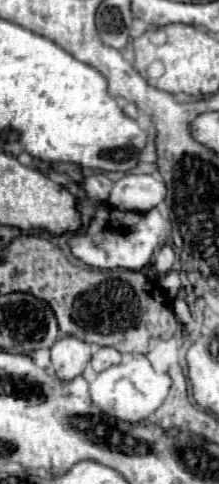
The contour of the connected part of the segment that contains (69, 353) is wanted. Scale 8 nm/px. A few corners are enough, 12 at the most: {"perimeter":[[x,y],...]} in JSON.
{"perimeter":[[73,336],[51,348],[55,374],[65,382],[81,376],[91,346]]}

